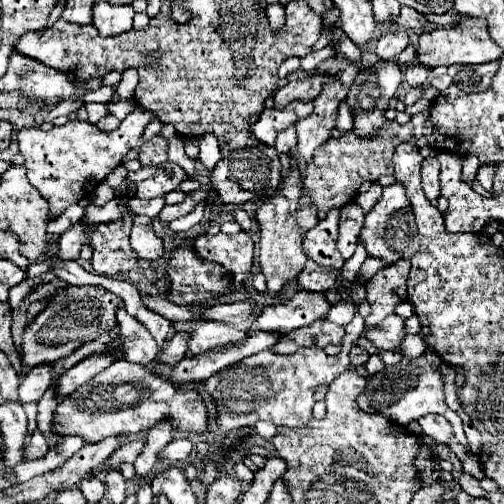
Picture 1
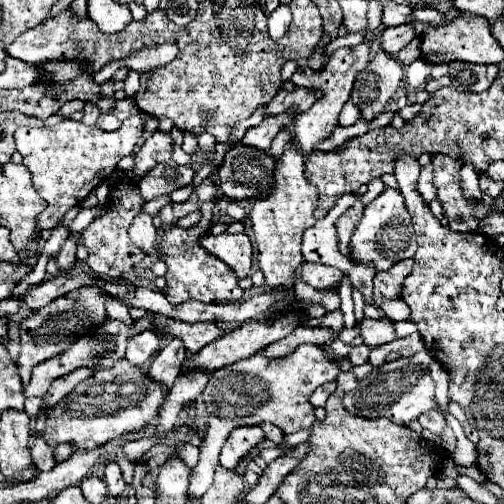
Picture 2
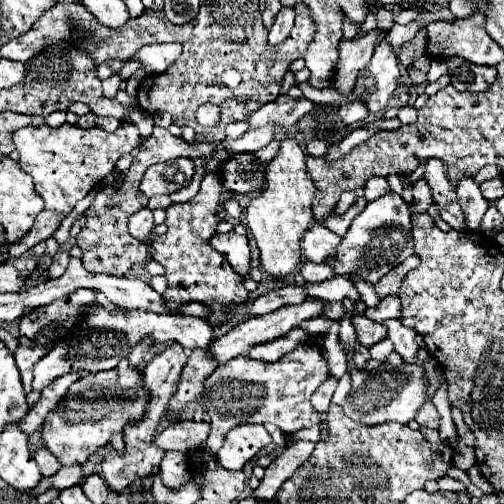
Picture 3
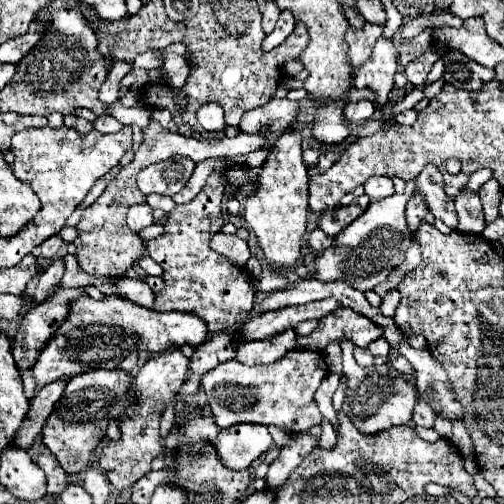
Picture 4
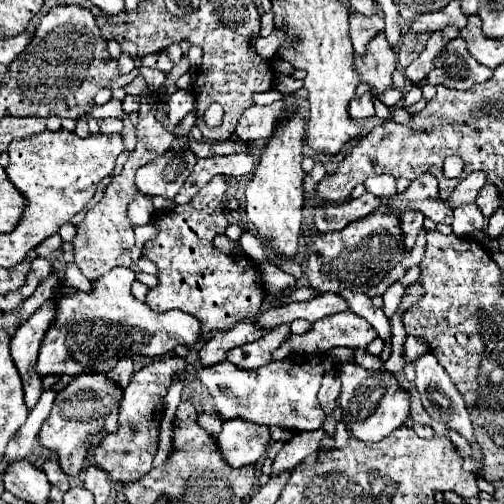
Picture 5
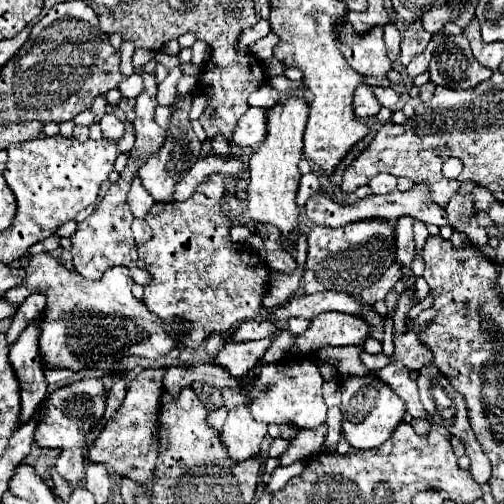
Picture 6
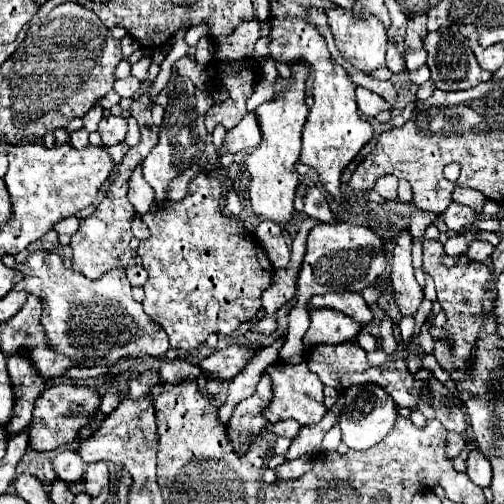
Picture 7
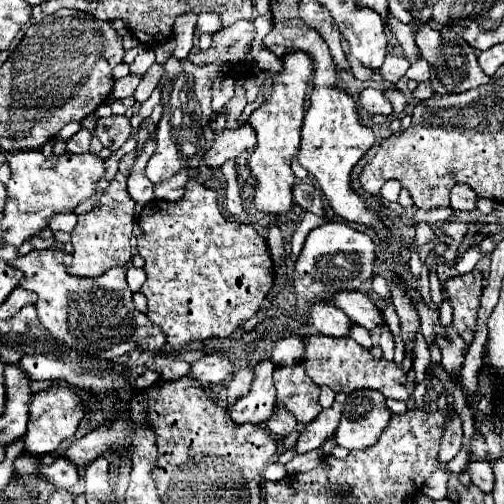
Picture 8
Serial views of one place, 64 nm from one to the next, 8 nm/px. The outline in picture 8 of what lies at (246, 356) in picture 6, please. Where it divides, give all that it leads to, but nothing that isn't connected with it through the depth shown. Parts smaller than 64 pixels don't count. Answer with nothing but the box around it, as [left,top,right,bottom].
[188,354,232,382]

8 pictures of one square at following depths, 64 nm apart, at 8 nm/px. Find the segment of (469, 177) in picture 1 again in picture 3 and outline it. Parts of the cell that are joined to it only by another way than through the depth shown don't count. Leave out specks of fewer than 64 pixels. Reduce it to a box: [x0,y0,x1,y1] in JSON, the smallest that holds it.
[456,176,488,230]

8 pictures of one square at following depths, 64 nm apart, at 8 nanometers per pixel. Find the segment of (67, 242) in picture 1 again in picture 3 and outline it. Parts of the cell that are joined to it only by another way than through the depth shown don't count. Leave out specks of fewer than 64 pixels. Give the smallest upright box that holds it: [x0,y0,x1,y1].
[46,250,70,280]

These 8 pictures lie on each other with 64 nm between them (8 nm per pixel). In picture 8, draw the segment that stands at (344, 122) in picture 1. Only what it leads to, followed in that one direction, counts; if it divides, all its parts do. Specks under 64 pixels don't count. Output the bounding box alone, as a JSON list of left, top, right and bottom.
[360,88,392,116]

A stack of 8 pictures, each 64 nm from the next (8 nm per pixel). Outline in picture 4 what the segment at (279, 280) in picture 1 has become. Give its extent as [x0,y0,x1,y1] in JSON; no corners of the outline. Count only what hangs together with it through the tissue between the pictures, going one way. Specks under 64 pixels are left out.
[244,132,308,270]

